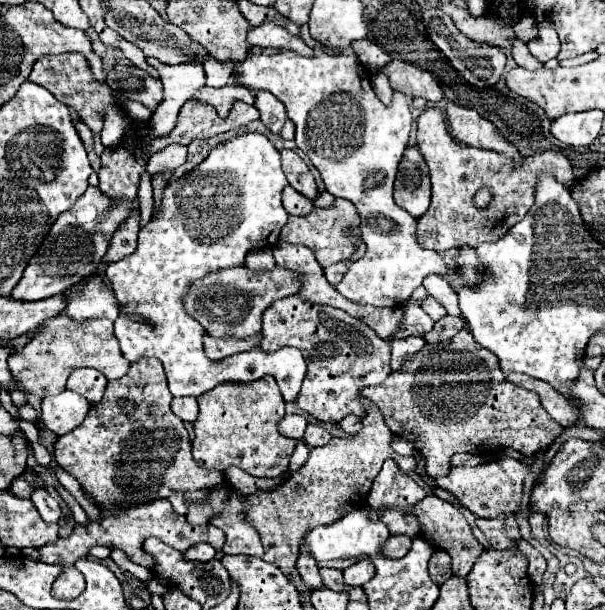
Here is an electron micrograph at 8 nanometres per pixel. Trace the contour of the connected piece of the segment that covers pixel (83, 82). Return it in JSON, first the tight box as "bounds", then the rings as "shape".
{"bounds":[29,53,125,133],"shape":[[[63,53],[63,55],[37,59],[29,79],[33,83],[49,89],[55,95],[57,101],[65,103],[67,107],[73,107],[79,113],[81,121],[85,121],[85,125],[93,133],[101,133],[105,111],[109,107],[120,109],[120,103],[125,99],[123,95],[118,95],[106,83],[100,84],[100,82],[95,80],[87,59],[83,55],[79,55],[79,53],[67,53],[67,55]]]}

